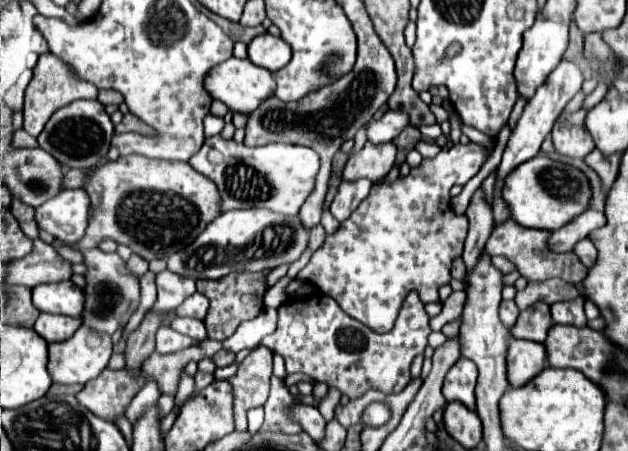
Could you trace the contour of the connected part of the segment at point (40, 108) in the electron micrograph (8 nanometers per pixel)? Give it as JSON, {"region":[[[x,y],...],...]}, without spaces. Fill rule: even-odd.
{"region":[[[52,53],[40,55],[38,65],[34,67],[34,77],[26,89],[24,115],[52,115],[56,109],[60,109],[60,105],[68,105],[68,101],[76,99],[96,99],[96,87],[92,83],[74,79],[60,57]]]}

